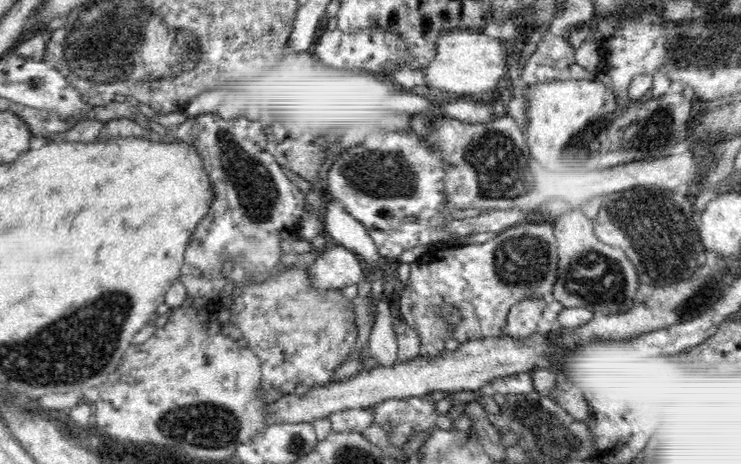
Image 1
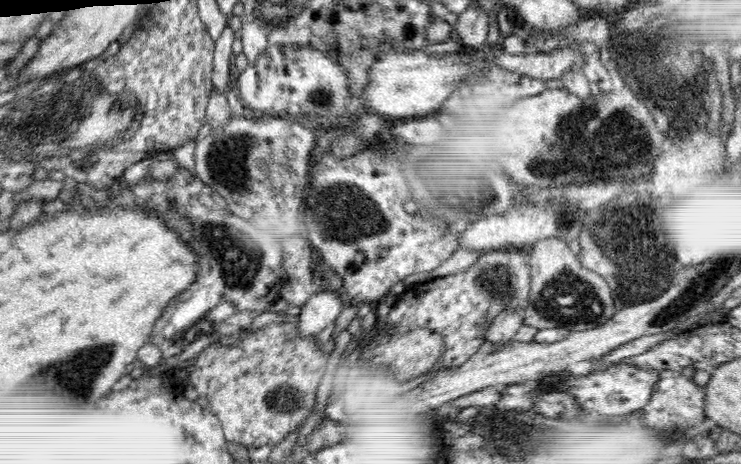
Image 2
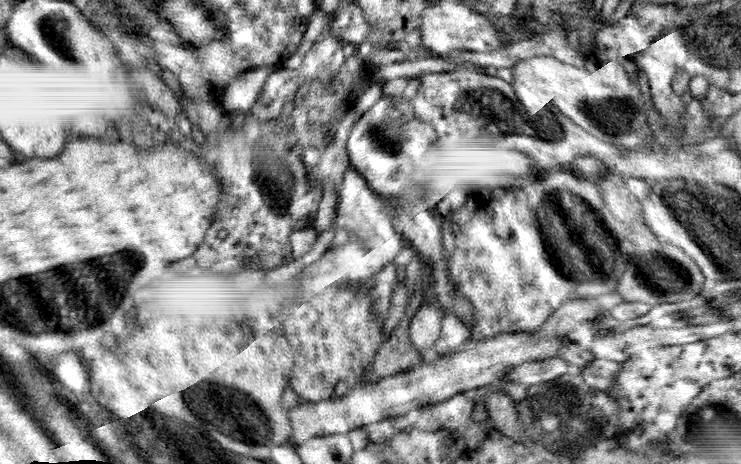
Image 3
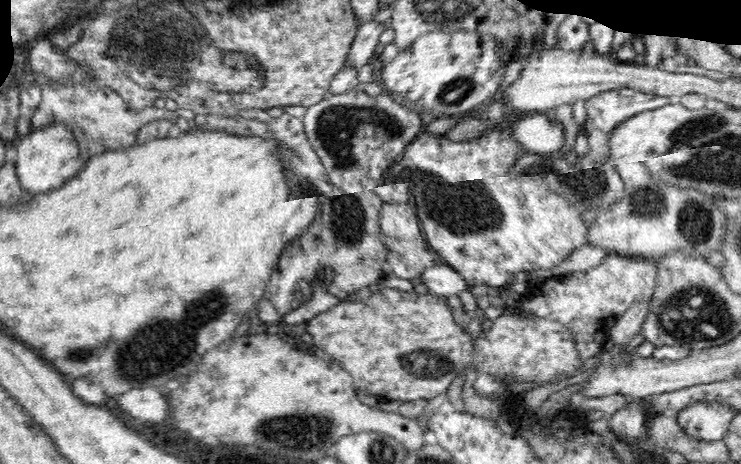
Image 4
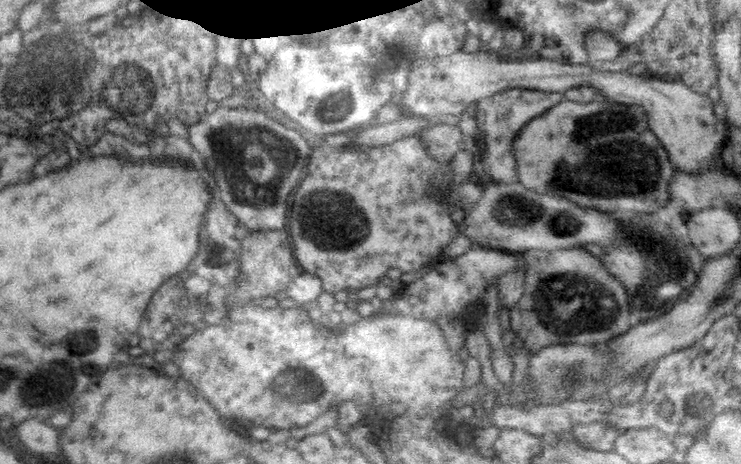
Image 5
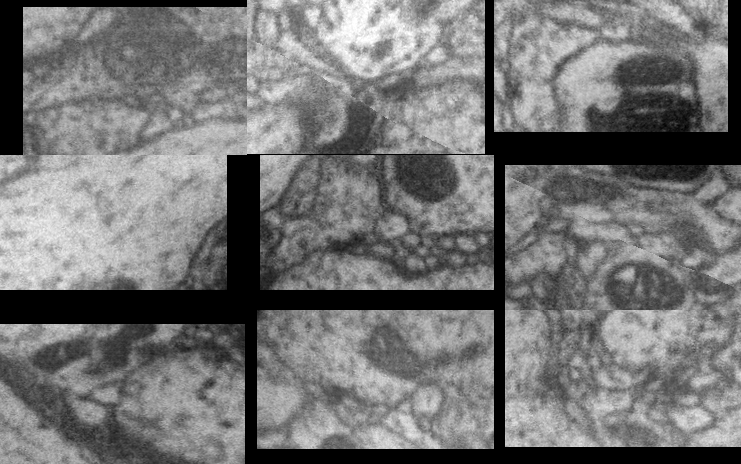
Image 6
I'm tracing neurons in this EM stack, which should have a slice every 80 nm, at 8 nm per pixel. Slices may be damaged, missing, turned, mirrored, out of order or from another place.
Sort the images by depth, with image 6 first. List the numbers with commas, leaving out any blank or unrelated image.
6, 5, 4, 2, 1, 3

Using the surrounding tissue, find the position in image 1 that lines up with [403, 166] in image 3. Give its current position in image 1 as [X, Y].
[390, 206]

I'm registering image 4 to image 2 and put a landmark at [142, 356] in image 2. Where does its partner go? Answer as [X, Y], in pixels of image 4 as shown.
[255, 310]

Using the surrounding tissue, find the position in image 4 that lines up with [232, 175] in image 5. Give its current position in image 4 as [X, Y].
[338, 145]

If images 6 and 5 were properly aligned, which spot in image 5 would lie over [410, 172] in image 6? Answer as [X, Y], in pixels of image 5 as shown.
[323, 227]

